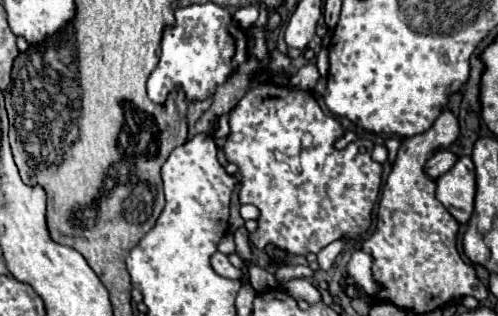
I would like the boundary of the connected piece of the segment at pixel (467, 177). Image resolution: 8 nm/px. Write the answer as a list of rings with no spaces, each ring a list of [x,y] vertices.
[[[470,156],[458,158],[458,162],[444,176],[436,180],[438,200],[448,208],[448,212],[460,222],[468,224],[474,212],[476,196],[476,174]]]

